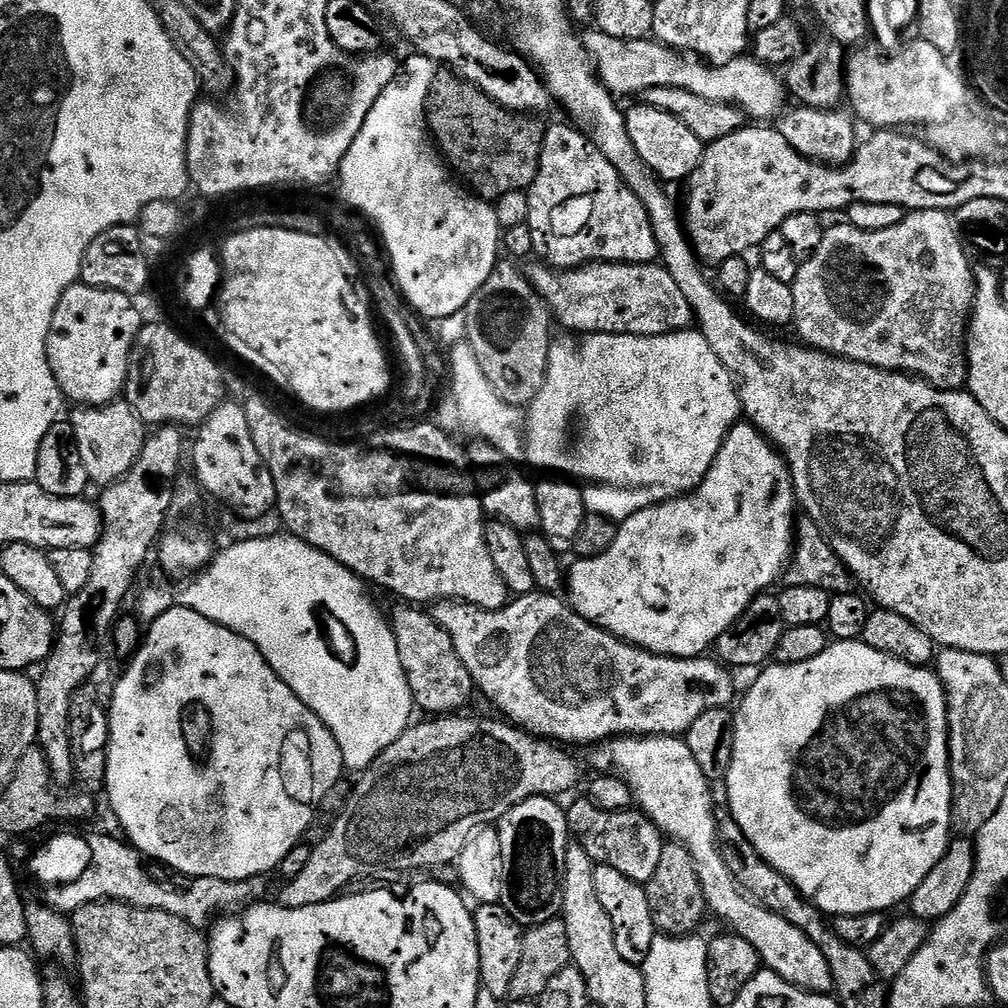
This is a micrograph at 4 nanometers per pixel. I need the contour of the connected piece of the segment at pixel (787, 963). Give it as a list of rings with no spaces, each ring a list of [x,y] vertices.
[[[626,736],[616,738],[607,745],[608,752],[600,756],[604,764],[612,763],[615,775],[628,784],[632,792],[632,799],[638,805],[639,811],[645,812],[660,831],[664,833],[669,841],[686,846],[690,850],[690,858],[694,858],[694,870],[698,870],[698,878],[702,882],[702,894],[708,903],[708,911],[714,917],[725,920],[731,931],[737,936],[746,938],[754,950],[758,950],[761,965],[767,971],[778,974],[786,982],[798,986],[803,992],[819,992],[821,994],[831,993],[834,989],[834,978],[830,974],[830,962],[826,962],[826,954],[798,930],[798,926],[790,926],[786,918],[774,914],[768,908],[763,908],[757,900],[753,900],[743,888],[737,884],[734,874],[730,874],[730,866],[720,853],[720,843],[716,837],[716,809],[717,805],[712,804],[713,785],[702,774],[698,767],[698,761],[694,754],[690,754],[690,746],[686,746],[683,738],[675,736]]]

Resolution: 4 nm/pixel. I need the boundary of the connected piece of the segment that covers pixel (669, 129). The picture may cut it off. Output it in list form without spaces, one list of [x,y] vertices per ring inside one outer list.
[[[637,102],[632,109],[624,112],[624,121],[634,150],[642,154],[642,162],[646,162],[646,166],[650,166],[650,170],[661,181],[687,181],[692,171],[700,165],[706,145],[683,122],[678,122],[674,114],[666,114],[666,110],[658,110],[649,104]]]

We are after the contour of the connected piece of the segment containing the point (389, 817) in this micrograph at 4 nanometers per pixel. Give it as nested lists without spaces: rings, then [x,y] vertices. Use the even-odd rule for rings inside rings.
[[[449,714],[439,718],[425,719],[428,720],[425,724],[413,723],[393,744],[386,746],[386,750],[382,750],[382,754],[378,754],[378,758],[374,758],[374,762],[369,768],[365,768],[363,772],[359,773],[357,780],[360,781],[354,784],[354,787],[343,801],[343,804],[345,804],[344,809],[340,812],[340,817],[333,822],[332,829],[321,838],[320,845],[316,844],[313,847],[310,862],[303,867],[302,874],[283,885],[285,888],[281,890],[280,896],[278,896],[278,903],[282,907],[301,908],[302,906],[321,904],[331,900],[337,894],[343,893],[347,889],[344,888],[347,884],[354,883],[359,876],[370,875],[375,868],[385,868],[388,872],[408,872],[411,868],[440,868],[443,864],[455,865],[460,859],[468,837],[477,828],[495,825],[514,806],[518,806],[535,796],[560,798],[563,792],[570,791],[579,782],[580,764],[568,753],[568,750],[563,750],[550,742],[543,742],[541,739],[525,732],[523,728],[517,728],[515,724],[505,722],[503,719],[500,719],[501,721],[475,720],[472,716],[464,715],[468,714]]]

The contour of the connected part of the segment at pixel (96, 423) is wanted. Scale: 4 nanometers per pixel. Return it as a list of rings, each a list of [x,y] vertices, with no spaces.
[[[115,400],[109,404],[75,407],[69,424],[74,430],[78,454],[82,454],[82,463],[86,465],[89,481],[107,486],[121,480],[138,462],[138,454],[146,439],[146,425],[124,400]]]

